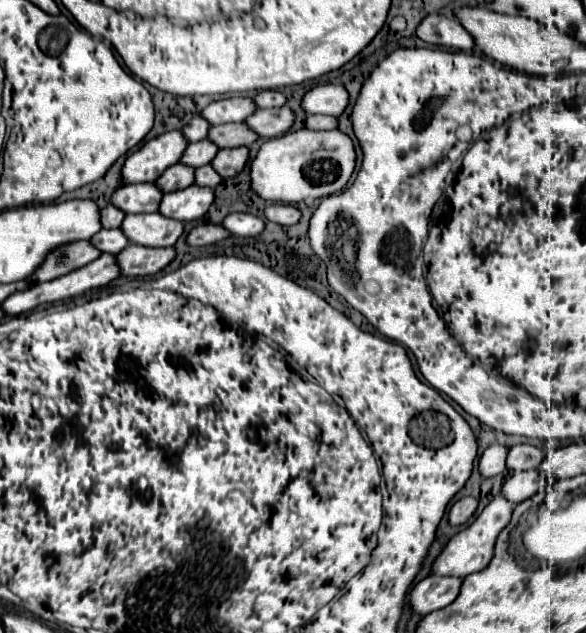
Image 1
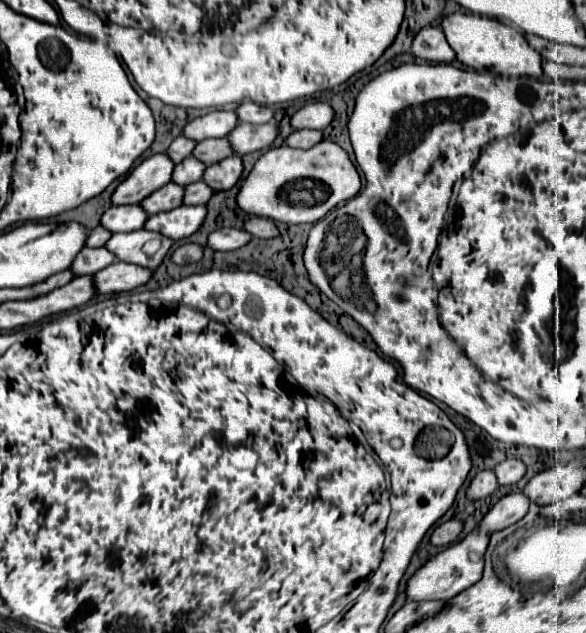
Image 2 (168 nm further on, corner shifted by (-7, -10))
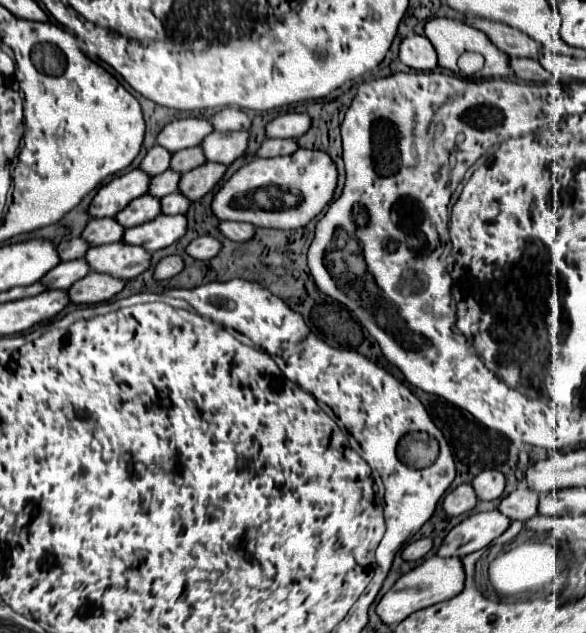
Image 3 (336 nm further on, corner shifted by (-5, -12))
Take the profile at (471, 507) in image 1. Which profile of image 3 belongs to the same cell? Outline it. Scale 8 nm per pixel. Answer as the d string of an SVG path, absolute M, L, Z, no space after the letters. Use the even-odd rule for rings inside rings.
M419 538L403 550L403 560L419 560L433 548L433 538Z

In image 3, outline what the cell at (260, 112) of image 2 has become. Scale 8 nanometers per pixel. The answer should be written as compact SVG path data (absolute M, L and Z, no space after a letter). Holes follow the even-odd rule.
M223 108L217 114L213 114L211 122L215 124L215 130L219 130L219 132L251 130L251 118L239 108Z

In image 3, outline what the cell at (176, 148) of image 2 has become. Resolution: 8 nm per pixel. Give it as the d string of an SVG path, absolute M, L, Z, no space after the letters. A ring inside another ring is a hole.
M153 146L149 152L147 152L147 156L143 158L143 162L141 162L141 170L147 170L147 174L149 176L157 176L157 174L161 174L161 172L165 172L167 168L169 168L169 164L171 164L171 152L167 150L167 148L161 148L161 146Z

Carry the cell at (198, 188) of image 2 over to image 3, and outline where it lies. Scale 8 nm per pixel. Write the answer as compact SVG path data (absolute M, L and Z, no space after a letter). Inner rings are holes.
M173 192L171 196L163 198L163 214L185 214L191 206L191 200L187 196L181 196L181 192Z

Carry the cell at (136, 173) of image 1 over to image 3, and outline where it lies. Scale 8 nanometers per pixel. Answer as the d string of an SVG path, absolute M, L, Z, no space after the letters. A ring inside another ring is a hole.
M139 168L113 178L109 184L99 188L99 192L91 202L89 214L95 218L117 216L135 198L149 192L149 182L151 182L151 176Z

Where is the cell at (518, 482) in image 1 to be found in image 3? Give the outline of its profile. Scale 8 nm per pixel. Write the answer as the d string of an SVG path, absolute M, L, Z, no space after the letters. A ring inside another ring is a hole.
M499 510L473 514L465 518L461 524L457 524L445 536L437 554L439 556L467 556L475 550L485 548L491 540L499 538L509 528L509 524L511 520L503 516Z

